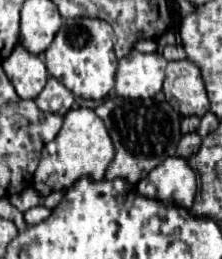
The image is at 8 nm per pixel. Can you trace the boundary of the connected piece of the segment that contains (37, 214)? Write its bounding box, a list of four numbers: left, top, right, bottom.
[25,204,51,226]

